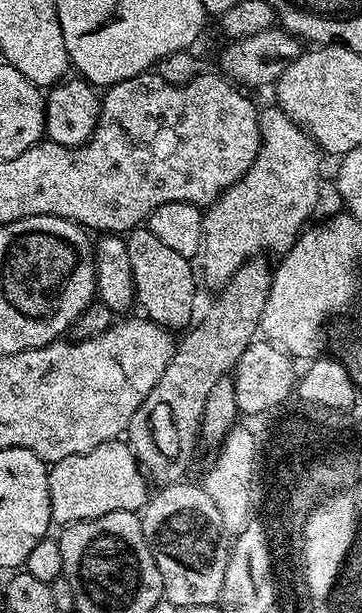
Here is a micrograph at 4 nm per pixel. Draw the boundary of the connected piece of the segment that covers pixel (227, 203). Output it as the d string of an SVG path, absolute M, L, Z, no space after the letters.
M280 106L260 112L261 148L247 173L233 187L221 193L203 211L205 237L200 252L205 270L203 283L220 289L249 259L274 251L277 257L292 249L303 228L314 218L313 210L323 182L323 152L305 128L299 126Z

